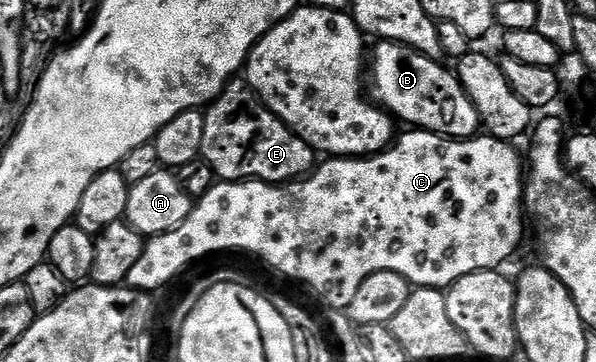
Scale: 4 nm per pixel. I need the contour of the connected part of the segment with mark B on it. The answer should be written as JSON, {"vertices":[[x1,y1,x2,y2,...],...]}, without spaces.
{"vertices":[[383,40,375,45,368,64,368,84,374,87,373,99,391,116,401,123,403,120,406,126,455,140,468,140,479,135,480,121,476,106,472,98,468,98,457,75,445,68,445,63,422,56,408,45,391,40]]}

